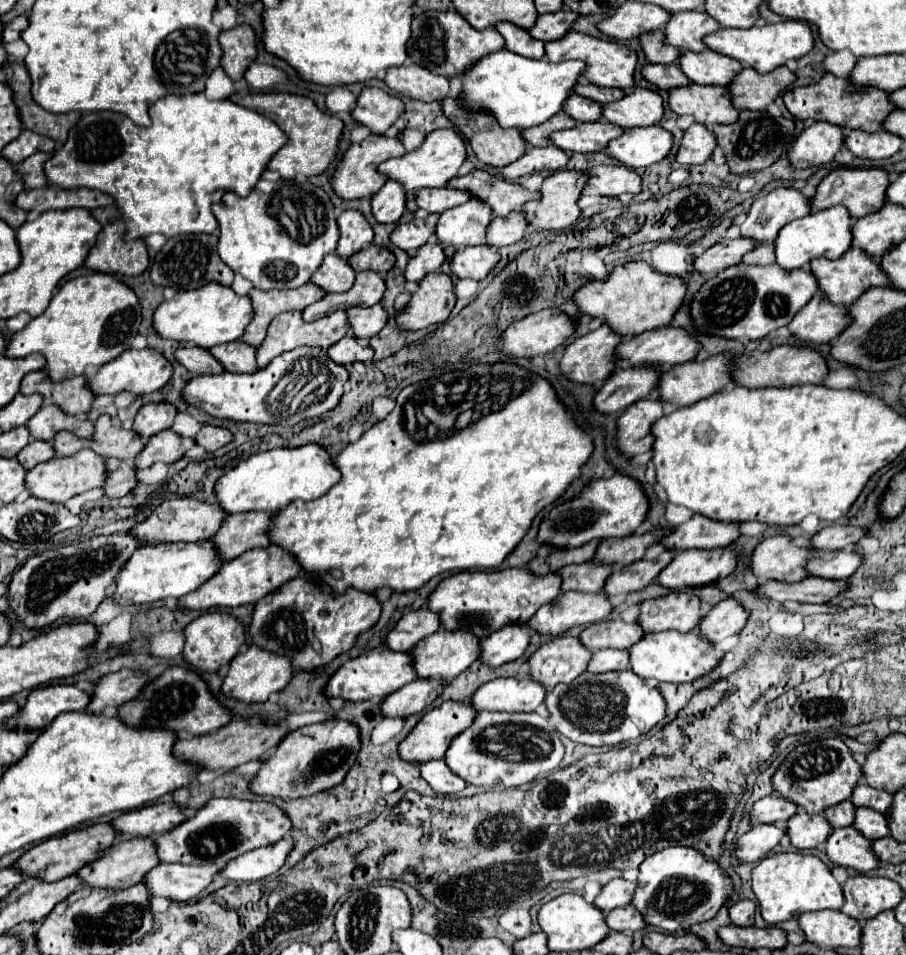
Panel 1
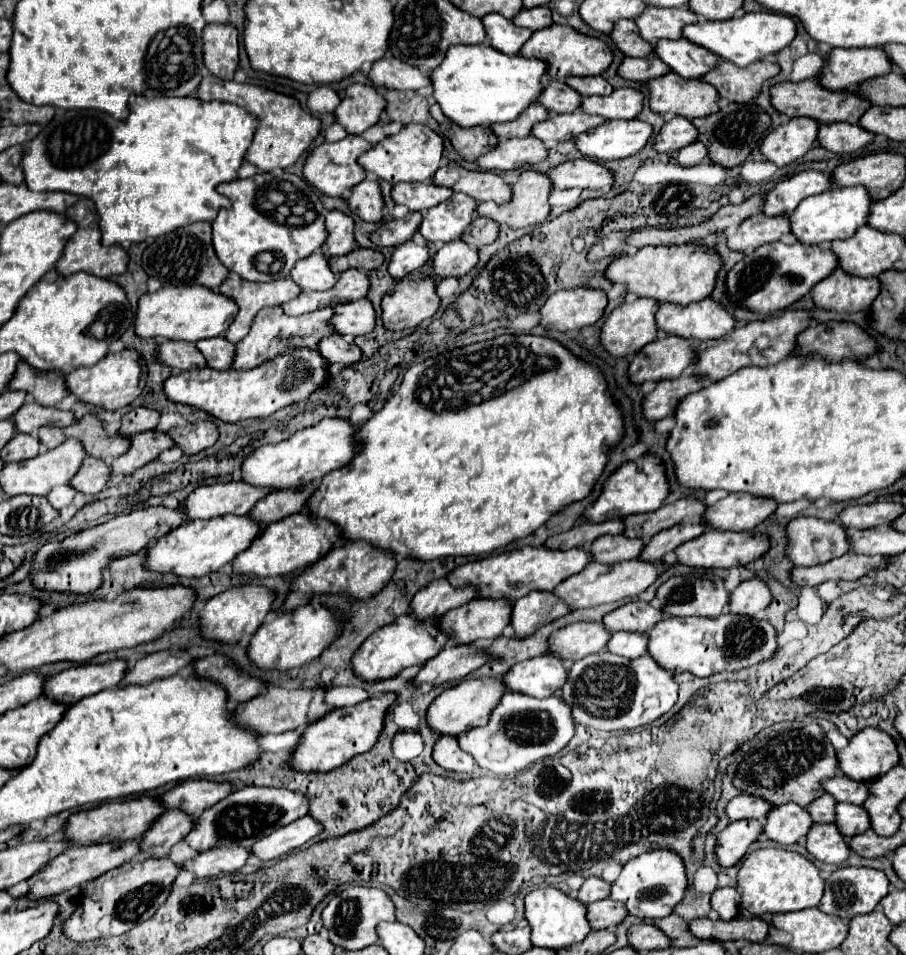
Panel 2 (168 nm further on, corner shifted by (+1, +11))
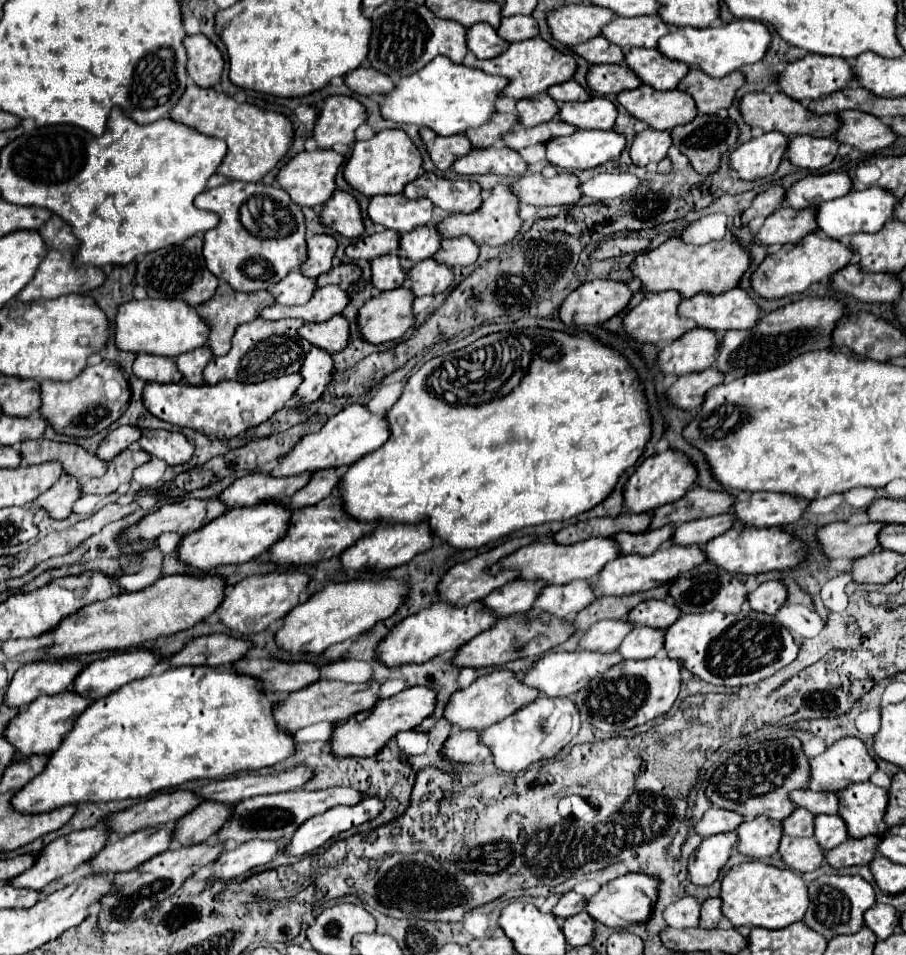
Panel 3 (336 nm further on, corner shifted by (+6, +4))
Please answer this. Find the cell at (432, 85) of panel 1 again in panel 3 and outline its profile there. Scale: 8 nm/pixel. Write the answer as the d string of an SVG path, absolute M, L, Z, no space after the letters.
M359 67L359 69L345 75L345 85L359 95L377 97L385 91L391 91L391 87L395 83L387 75L371 69L371 67Z

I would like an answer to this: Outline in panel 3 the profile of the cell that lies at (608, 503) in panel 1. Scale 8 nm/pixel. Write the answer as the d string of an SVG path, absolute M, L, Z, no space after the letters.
M667 449L663 453L657 453L649 459L645 459L633 473L633 477L625 485L625 507L629 513L643 513L643 511L653 511L665 503L681 499L691 485L697 479L697 469L691 463L691 459L677 451L677 449Z

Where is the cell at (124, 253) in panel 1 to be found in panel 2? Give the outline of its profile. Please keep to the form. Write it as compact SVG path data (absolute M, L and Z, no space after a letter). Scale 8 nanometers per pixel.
M80 198L72 208L66 210L66 216L72 218L78 224L76 234L68 240L66 248L64 248L64 256L62 260L56 264L56 272L58 274L76 274L76 272L88 272L94 276L102 276L102 278L110 278L114 274L124 274L128 270L128 262L130 256L126 252L126 248L112 244L112 246L104 246L102 244L102 232L98 226L98 218L96 218L96 206L92 200L88 198Z

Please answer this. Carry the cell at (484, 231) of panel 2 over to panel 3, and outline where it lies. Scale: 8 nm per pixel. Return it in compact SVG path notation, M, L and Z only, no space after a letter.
M443 239L439 251L433 255L433 259L447 267L457 265L471 265L479 257L479 247L471 243L469 239Z

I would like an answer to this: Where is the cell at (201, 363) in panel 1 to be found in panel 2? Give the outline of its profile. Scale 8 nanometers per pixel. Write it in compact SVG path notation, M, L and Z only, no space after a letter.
M160 340L160 362L172 370L192 370L206 368L206 358L200 354L196 344L182 340Z

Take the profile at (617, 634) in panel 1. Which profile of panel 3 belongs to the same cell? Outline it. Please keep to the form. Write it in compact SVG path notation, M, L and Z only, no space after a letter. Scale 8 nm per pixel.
M649 599L649 601L639 603L629 613L629 621L635 625L667 629L671 623L675 623L679 619L679 615L681 615L681 611L675 605L669 605L667 601L659 601L659 599Z

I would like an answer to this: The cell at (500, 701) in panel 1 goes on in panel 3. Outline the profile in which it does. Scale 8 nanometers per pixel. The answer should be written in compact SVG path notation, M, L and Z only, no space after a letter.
M557 651L557 653L545 653L535 665L533 671L529 671L523 677L523 683L537 687L541 693L549 695L549 697L569 697L575 695L579 689L583 689L591 679L595 679L597 675L603 675L607 671L607 667L615 667L617 663L621 663L623 657L619 651L613 653L597 653L597 651Z

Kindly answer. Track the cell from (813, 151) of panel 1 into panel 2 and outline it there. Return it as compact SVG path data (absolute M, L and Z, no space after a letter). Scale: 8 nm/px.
M790 118L764 138L764 142L760 146L760 152L780 168L788 166L788 164L796 162L798 158L802 158L806 152L810 152L814 148L818 130L820 130L820 122L816 122L814 118Z

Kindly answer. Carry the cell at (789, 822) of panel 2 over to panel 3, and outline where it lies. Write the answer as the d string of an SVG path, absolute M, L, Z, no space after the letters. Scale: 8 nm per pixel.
M763 817L743 821L735 831L737 831L735 849L751 859L763 859L777 853L779 839L783 835L779 823L771 823L769 819Z

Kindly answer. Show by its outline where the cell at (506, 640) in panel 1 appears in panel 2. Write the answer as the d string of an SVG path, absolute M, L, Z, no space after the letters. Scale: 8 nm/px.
M530 592L528 596L516 600L510 626L514 628L514 636L522 640L568 612L568 606L562 600L556 600L556 596L548 592Z

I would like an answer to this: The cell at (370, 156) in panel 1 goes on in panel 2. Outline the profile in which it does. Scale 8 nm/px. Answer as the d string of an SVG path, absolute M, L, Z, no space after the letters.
M348 134L344 140L338 140L338 142L324 142L308 156L304 164L304 176L310 184L314 184L326 196L344 196L356 184L366 180L366 170L358 164L358 158L364 152L368 152L372 146L374 146L372 142L364 140L362 136L354 136L354 134Z

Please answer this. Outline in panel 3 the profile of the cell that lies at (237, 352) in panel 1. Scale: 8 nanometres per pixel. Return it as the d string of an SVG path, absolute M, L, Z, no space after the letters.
M199 347L187 355L179 355L175 357L175 363L177 363L177 369L179 373L183 375L183 379L189 383L189 385L201 385L203 381L203 367L209 363L211 359L211 351L207 351L207 347Z

